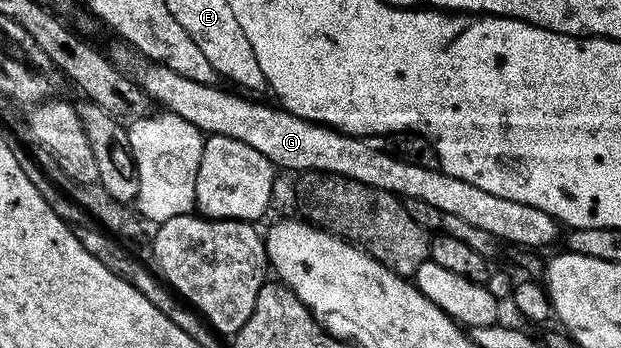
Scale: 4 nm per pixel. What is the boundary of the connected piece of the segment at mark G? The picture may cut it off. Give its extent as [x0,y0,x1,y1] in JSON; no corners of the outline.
[135,62,557,250]

